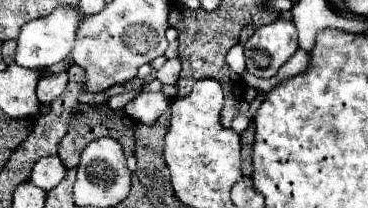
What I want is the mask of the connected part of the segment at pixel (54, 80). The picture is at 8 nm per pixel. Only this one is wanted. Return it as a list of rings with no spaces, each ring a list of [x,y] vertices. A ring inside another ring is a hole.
[[[66,72],[51,73],[47,77],[42,77],[38,81],[38,89],[36,89],[38,101],[40,103],[52,103],[56,97],[60,97],[64,93],[66,85],[68,85]]]

